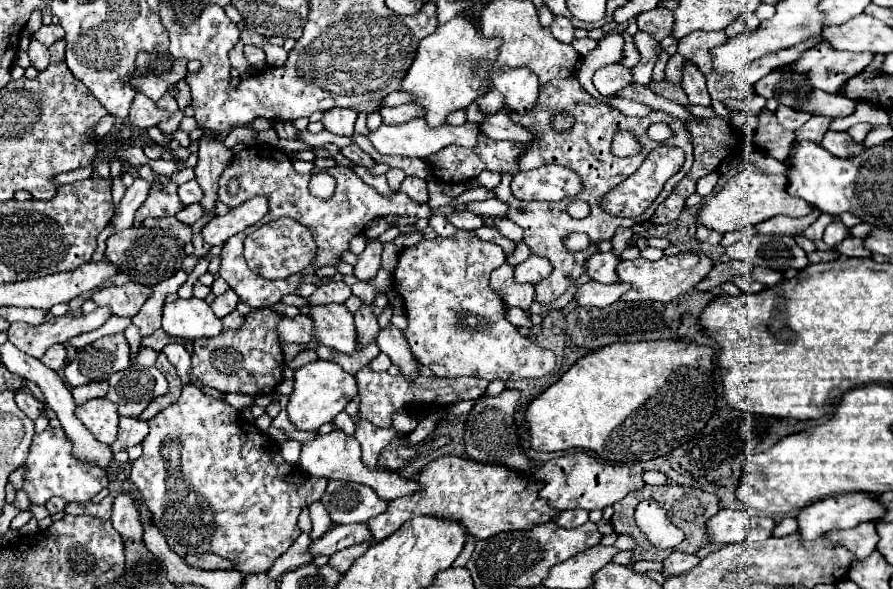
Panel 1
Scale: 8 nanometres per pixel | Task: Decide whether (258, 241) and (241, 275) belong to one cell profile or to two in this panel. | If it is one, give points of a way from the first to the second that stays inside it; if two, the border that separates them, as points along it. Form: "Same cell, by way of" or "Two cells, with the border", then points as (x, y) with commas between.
Two cells, with the border (250, 233), (243, 242), (243, 254), (248, 267), (262, 279), (267, 279), (268, 281), (287, 279)

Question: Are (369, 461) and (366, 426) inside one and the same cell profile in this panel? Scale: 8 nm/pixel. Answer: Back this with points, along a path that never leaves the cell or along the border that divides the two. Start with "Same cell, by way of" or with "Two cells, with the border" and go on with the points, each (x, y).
Same cell, by way of (366, 444)

